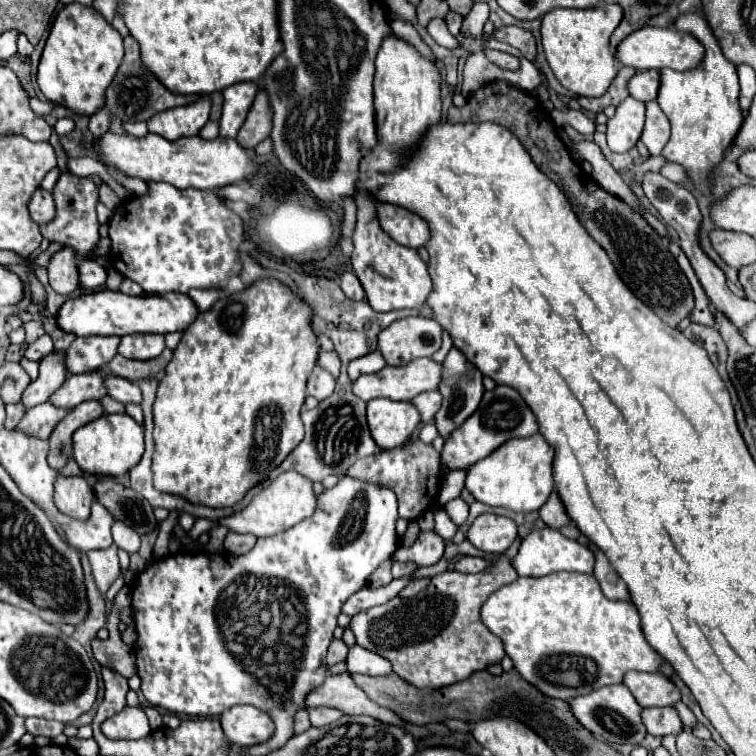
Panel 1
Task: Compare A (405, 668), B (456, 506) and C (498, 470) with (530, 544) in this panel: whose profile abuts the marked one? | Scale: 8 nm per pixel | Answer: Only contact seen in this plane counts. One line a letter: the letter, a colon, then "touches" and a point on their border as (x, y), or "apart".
A: touches (514, 567)
B: apart
C: apart

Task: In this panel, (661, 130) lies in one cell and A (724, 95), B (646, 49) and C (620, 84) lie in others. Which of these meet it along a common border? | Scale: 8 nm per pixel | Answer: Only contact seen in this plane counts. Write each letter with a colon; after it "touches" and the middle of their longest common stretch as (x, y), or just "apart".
A: touches (669, 124)
B: apart
C: apart

